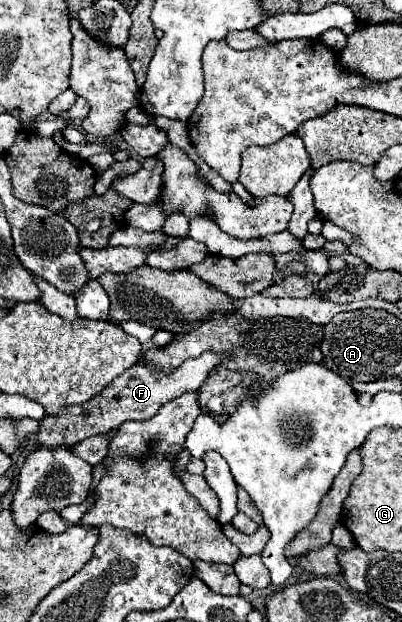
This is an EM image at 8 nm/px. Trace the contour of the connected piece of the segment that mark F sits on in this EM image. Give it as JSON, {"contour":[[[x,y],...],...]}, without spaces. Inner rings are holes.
{"contour":[[[205,351],[203,355],[195,359],[183,361],[175,371],[171,373],[155,373],[143,363],[135,363],[129,367],[123,375],[119,375],[115,381],[111,381],[99,395],[89,399],[83,405],[71,405],[63,407],[57,415],[47,415],[39,423],[37,433],[37,445],[47,447],[59,447],[61,443],[67,447],[73,447],[79,443],[79,439],[87,439],[91,435],[101,435],[109,431],[117,431],[121,423],[125,421],[145,421],[151,419],[161,405],[165,405],[171,399],[181,397],[183,393],[197,391],[203,381],[207,379],[209,371],[215,369],[219,363],[223,363],[231,353],[217,353],[217,351]]]}

